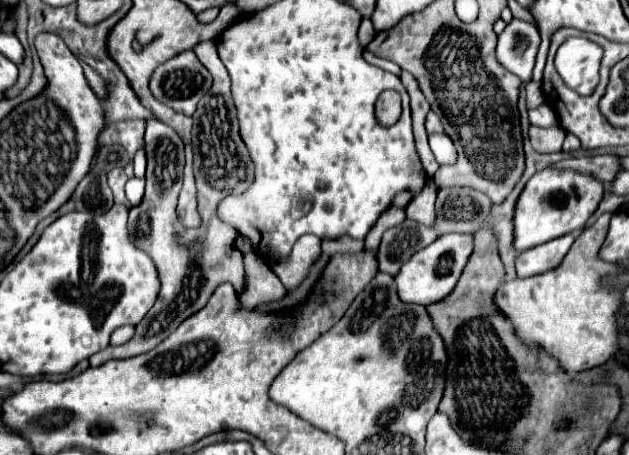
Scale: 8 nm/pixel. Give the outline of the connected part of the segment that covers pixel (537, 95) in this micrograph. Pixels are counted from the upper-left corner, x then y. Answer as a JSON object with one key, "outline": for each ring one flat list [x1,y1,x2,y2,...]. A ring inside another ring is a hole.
{"outline":[[530,82,526,84,526,104,528,108,538,108,544,102,544,94,538,82]]}

